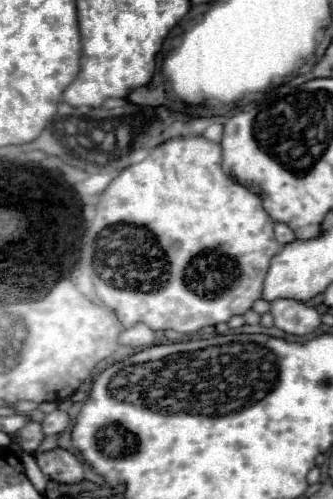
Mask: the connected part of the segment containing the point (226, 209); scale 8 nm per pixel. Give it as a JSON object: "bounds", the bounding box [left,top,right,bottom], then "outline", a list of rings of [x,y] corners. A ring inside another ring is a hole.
{"bounds":[83,137,281,333],"outline":[[[203,137],[169,139],[167,143],[163,143],[163,147],[155,147],[155,151],[151,151],[149,157],[143,159],[141,163],[125,167],[111,181],[111,185],[103,191],[103,195],[99,197],[99,203],[97,203],[97,213],[95,213],[93,225],[87,231],[83,251],[85,251],[85,259],[89,261],[91,269],[103,281],[103,285],[97,287],[99,299],[117,315],[117,319],[121,321],[123,327],[133,327],[135,323],[145,323],[153,331],[173,329],[177,333],[197,333],[203,327],[225,323],[233,315],[243,315],[261,297],[261,289],[263,289],[263,281],[265,281],[265,275],[267,275],[267,269],[269,269],[269,261],[281,249],[281,245],[273,237],[273,225],[275,225],[275,221],[263,211],[261,199],[223,173],[223,169],[221,169],[221,145],[219,143],[207,141]]]}

